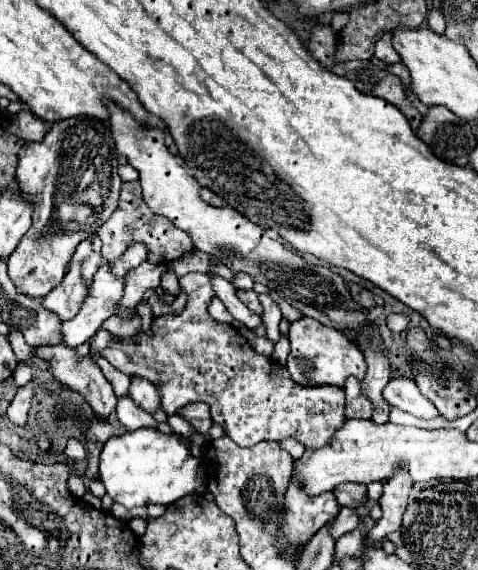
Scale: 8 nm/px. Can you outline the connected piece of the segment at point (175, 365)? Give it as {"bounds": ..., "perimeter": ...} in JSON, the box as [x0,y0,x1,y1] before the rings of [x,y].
{"bounds":[91,273,345,449],"perimeter":[[[187,273],[179,279],[181,289],[187,293],[187,305],[181,315],[165,315],[153,319],[153,337],[147,337],[145,333],[137,333],[141,339],[139,343],[129,339],[113,339],[107,331],[99,329],[95,337],[91,337],[91,351],[105,357],[115,369],[119,369],[125,375],[139,375],[147,381],[151,381],[161,397],[161,407],[167,415],[175,415],[177,409],[191,401],[203,401],[211,407],[211,417],[215,423],[219,423],[225,433],[241,447],[253,447],[259,441],[281,441],[287,437],[297,439],[307,449],[319,449],[325,447],[331,439],[331,435],[345,423],[343,411],[345,411],[345,391],[339,387],[303,387],[291,381],[285,367],[277,367],[271,357],[261,357],[253,351],[253,347],[247,343],[247,339],[237,333],[231,325],[217,323],[209,317],[207,307],[209,301],[215,297],[209,273]]]}

